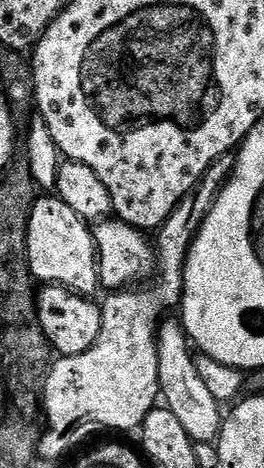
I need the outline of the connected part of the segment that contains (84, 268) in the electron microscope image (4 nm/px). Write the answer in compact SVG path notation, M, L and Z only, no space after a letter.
M41 195L32 207L28 219L28 268L33 281L41 285L60 284L89 298L95 297L96 288L101 287L93 229L82 217L74 214L59 195Z

